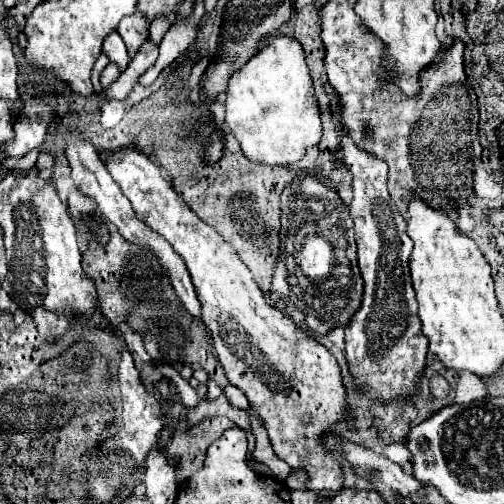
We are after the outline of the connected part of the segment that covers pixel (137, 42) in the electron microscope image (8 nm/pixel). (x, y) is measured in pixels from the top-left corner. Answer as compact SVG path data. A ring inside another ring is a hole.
M135 12L135 16L127 16L119 22L117 32L121 34L127 52L129 52L129 60L135 58L135 54L139 52L141 44L147 40L149 36L149 22L143 20L143 16L139 16L139 12Z

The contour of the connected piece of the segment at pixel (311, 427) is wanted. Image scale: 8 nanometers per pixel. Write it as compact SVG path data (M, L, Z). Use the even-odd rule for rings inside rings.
M129 144L111 150L103 158L103 164L107 172L113 176L113 180L121 186L123 194L133 204L137 216L155 232L159 232L187 264L187 270L193 278L203 308L203 322L211 330L213 344L219 354L219 362L225 370L225 376L249 398L255 412L263 418L275 454L293 468L307 468L307 472L311 472L311 486L315 490L341 488L339 464L327 460L319 444L319 436L331 430L331 426L343 418L347 406L345 388L339 376L339 364L335 362L331 352L325 346L321 346L315 338L307 336L303 330L297 330L297 326L285 314L281 314L277 308L265 302L249 268L241 262L231 244L225 242L215 232L215 228L207 226L203 220L197 218L197 214L183 202L183 198L173 190L173 186L161 176L159 166L151 158L147 158L147 154L139 146Z

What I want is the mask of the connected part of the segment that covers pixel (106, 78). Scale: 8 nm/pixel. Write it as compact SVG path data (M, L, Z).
M109 62L107 64L107 68L105 68L105 72L101 74L101 86L103 86L103 90L107 90L117 78L119 78L119 66L117 64L113 64L113 62Z

